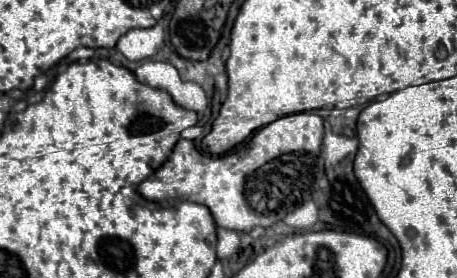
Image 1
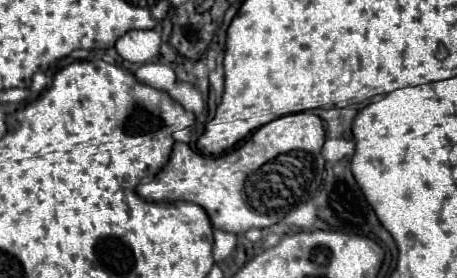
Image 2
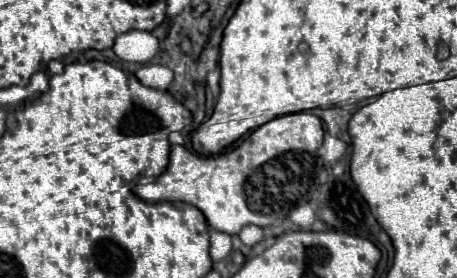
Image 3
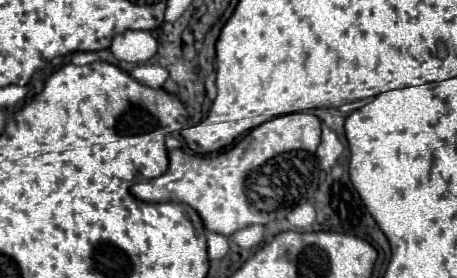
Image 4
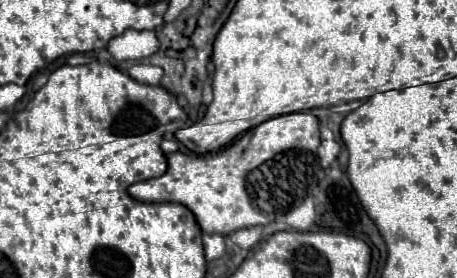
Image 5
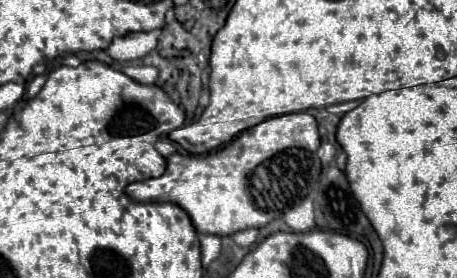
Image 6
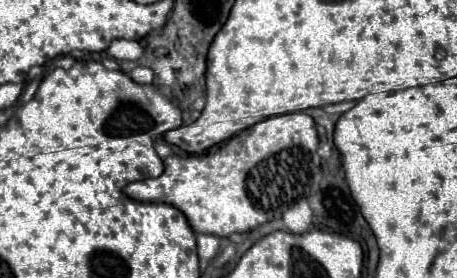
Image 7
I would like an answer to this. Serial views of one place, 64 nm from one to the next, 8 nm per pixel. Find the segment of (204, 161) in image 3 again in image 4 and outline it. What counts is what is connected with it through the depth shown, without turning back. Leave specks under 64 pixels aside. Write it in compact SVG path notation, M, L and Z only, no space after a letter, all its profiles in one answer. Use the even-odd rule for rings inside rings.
M296 112L296 114L284 114L276 116L274 120L268 120L248 132L238 144L232 148L210 154L210 156L192 156L184 154L182 150L170 150L170 166L166 174L132 184L130 194L136 196L144 202L184 202L192 206L198 216L204 222L204 228L208 232L218 232L224 236L234 234L240 228L252 226L252 224L270 224L274 220L286 218L286 214L296 208L298 204L304 204L308 198L318 188L318 178L320 178L320 164L316 156L316 148L320 144L320 120L314 114L306 112Z

